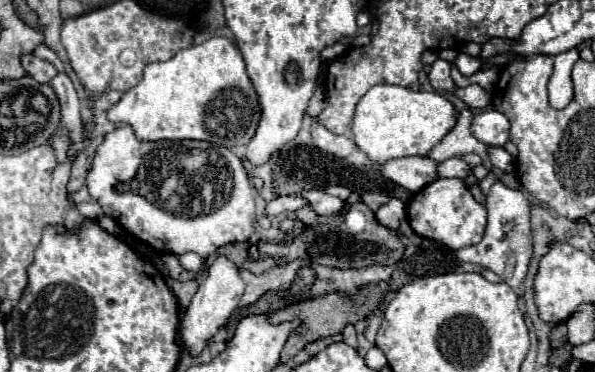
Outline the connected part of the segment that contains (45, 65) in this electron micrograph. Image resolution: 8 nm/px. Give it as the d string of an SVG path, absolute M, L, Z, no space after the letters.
M34 53L22 55L22 57L20 57L20 63L22 63L26 75L34 77L34 81L38 81L38 83L50 83L50 81L56 77L56 73L58 73L56 67L54 67L50 61L40 59L40 57L34 55Z

